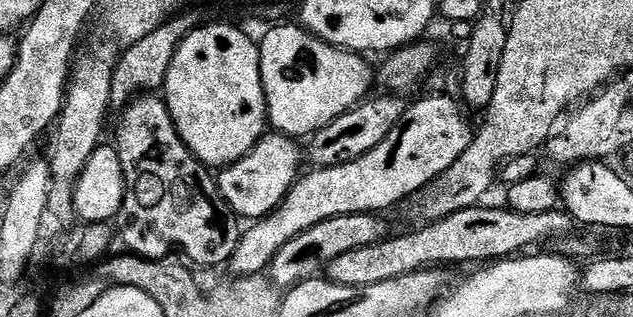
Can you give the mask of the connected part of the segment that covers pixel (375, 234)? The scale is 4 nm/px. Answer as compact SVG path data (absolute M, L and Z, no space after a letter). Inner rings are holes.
M359 212L342 214L338 218L318 222L318 226L310 226L310 230L298 234L298 238L290 238L290 242L278 250L270 269L272 283L280 290L293 288L302 280L319 277L328 264L341 254L347 254L349 250L362 250L362 246L374 246L379 240L388 239L390 229L384 219L383 215L375 212Z

